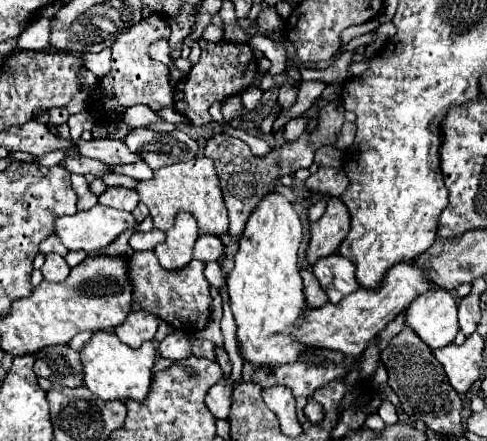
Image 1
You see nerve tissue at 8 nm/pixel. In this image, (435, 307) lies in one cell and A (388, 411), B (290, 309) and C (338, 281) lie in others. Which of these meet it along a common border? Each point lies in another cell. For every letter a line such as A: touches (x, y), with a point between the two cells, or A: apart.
A: apart
B: touches (417, 296)
C: apart

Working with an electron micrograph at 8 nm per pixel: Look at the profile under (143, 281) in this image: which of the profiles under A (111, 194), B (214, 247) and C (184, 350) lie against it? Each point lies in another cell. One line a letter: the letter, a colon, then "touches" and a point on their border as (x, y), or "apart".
A: apart
B: touches (199, 260)
C: touches (181, 331)

